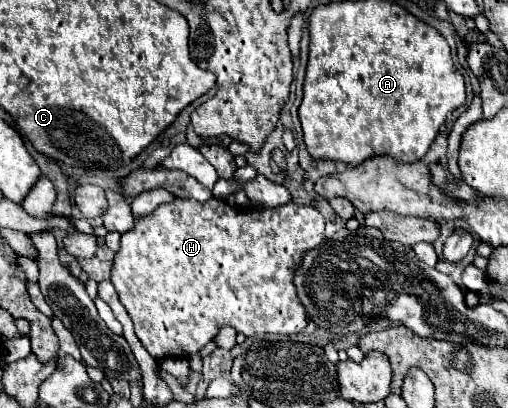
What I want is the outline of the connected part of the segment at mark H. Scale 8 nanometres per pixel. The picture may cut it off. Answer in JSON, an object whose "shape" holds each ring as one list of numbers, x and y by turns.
{"shape":[[211,198,207,202,197,200,175,200,171,204,159,204,151,214,147,216,135,216,135,226,121,236,121,246,115,254,113,268,111,268,111,282,119,294,119,300,123,302,127,314,133,320,135,334,145,346,145,350,155,358,163,360,169,356,175,358,187,358,195,352,199,352,207,342,211,342,217,332,223,326,233,326,237,332,245,336,257,336,257,334,297,334,307,326,307,312,295,292,293,274,295,268,299,268,299,260,303,258,303,252,319,246,323,242,323,230,325,230,325,218,313,208,313,206,301,206,295,202,289,202,285,206,277,208,231,208,227,202,219,198]]}

